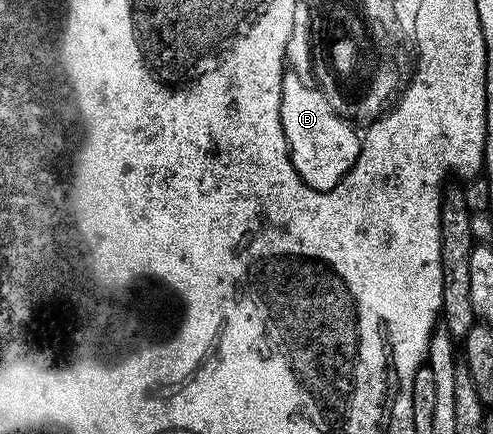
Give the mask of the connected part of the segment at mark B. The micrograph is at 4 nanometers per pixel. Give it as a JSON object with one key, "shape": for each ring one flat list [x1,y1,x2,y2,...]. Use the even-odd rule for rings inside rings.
{"shape":[[293,70,286,71,284,82,281,85,281,123,283,124,285,141,289,146,289,155,292,158,293,167,299,172,300,178,309,187,317,191,329,191,341,182,341,179,349,173,354,162,360,157,361,138,358,137,354,125,337,114,325,94,320,89,312,88,305,84,300,76]]}

